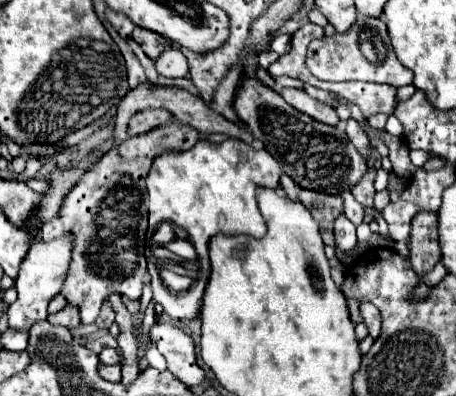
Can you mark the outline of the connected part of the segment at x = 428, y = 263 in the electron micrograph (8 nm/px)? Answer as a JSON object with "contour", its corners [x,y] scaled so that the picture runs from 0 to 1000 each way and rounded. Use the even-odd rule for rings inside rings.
{"contour":[[[917,540],[904,561],[899,591],[899,662],[917,699],[947,682],[965,657],[965,616],[961,616],[961,551],[956,540]]]}

